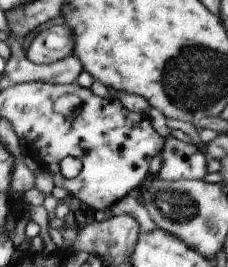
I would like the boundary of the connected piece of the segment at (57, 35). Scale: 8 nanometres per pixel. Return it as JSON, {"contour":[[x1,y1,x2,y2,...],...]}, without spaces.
{"contour":[[64,23,40,31,31,41,25,56,33,64,51,64,73,53,75,39]]}

